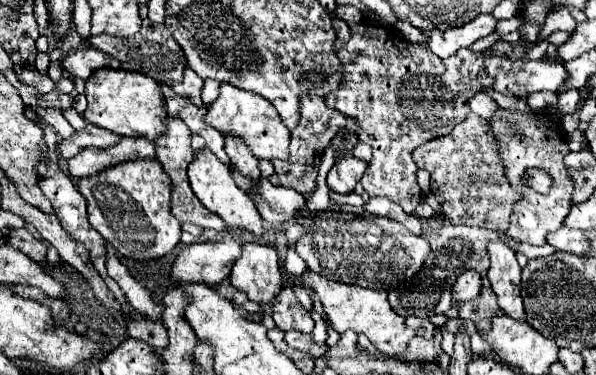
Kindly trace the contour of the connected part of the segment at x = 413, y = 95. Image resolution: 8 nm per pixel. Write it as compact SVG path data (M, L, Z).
M368 20L352 24L352 38L338 52L344 64L342 86L326 94L326 104L344 114L352 114L360 122L358 138L372 146L372 162L360 180L370 198L386 196L400 204L406 214L412 214L422 200L422 190L416 184L416 164L410 152L444 134L450 134L454 124L462 122L468 114L466 100L474 96L482 86L490 86L502 94L526 98L532 92L560 90L568 72L562 64L550 60L508 60L508 58L484 58L468 48L462 48L454 56L442 60L430 50L414 46L402 38L396 38L394 28L376 26Z

